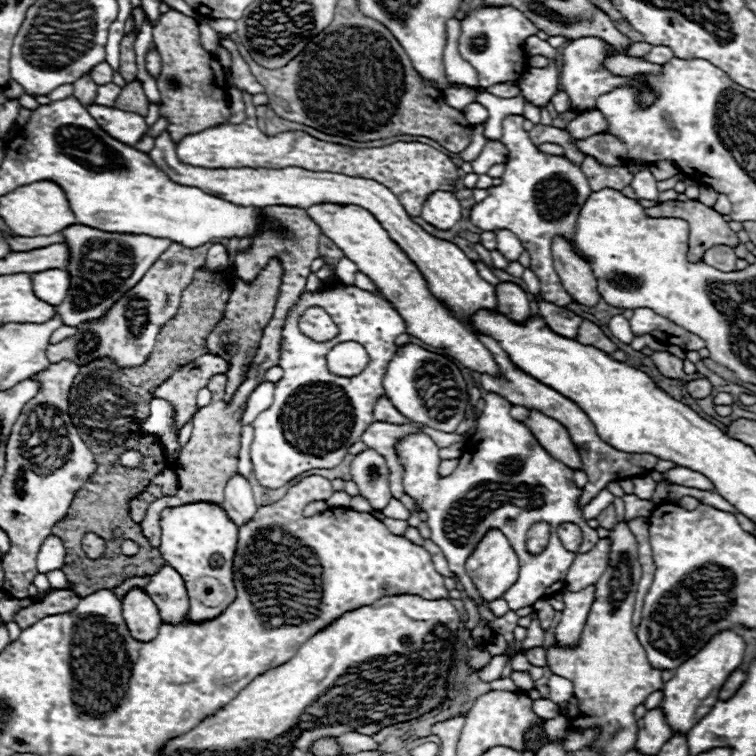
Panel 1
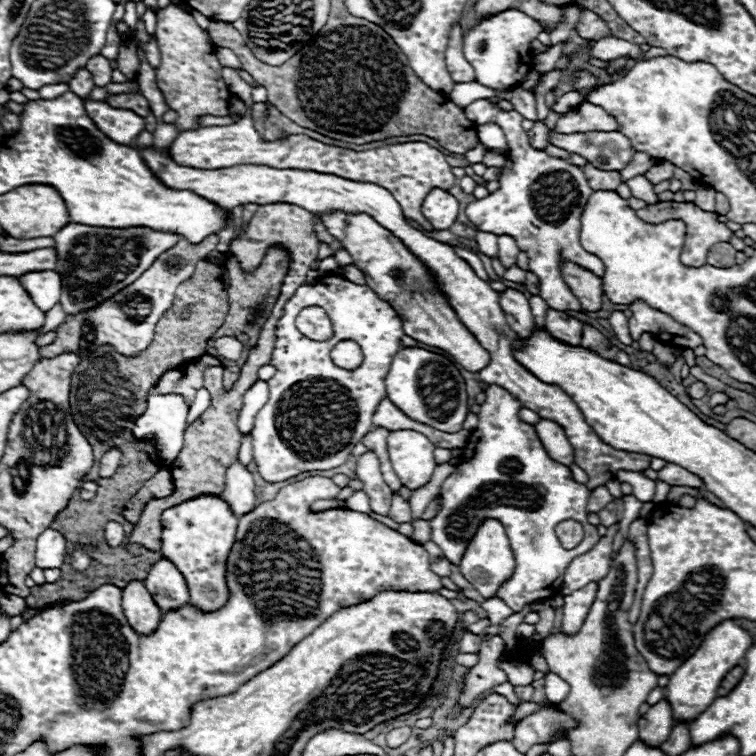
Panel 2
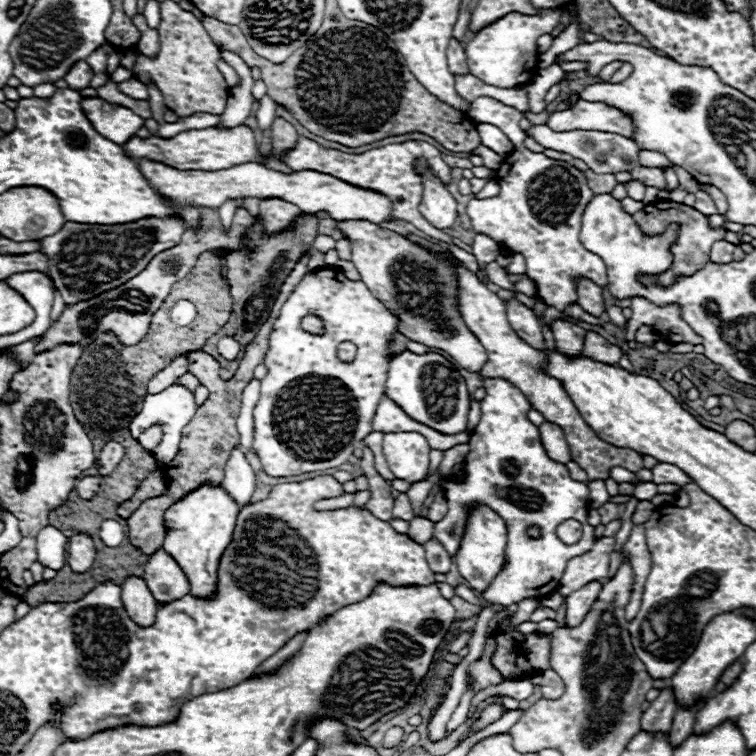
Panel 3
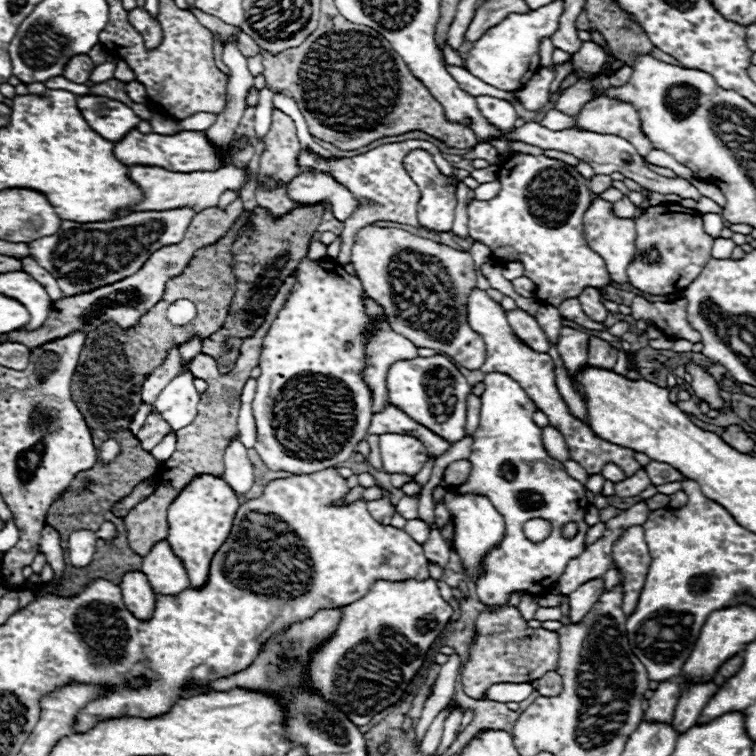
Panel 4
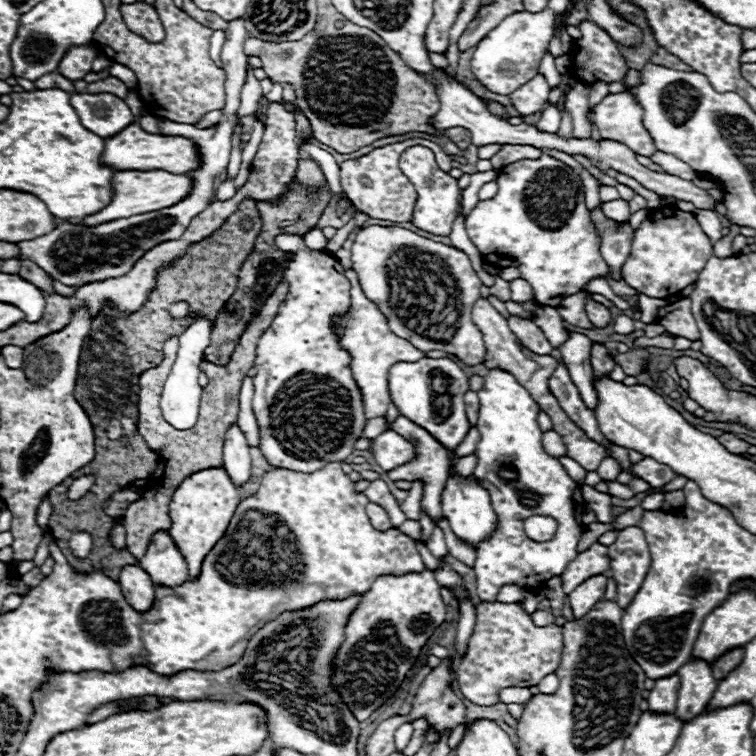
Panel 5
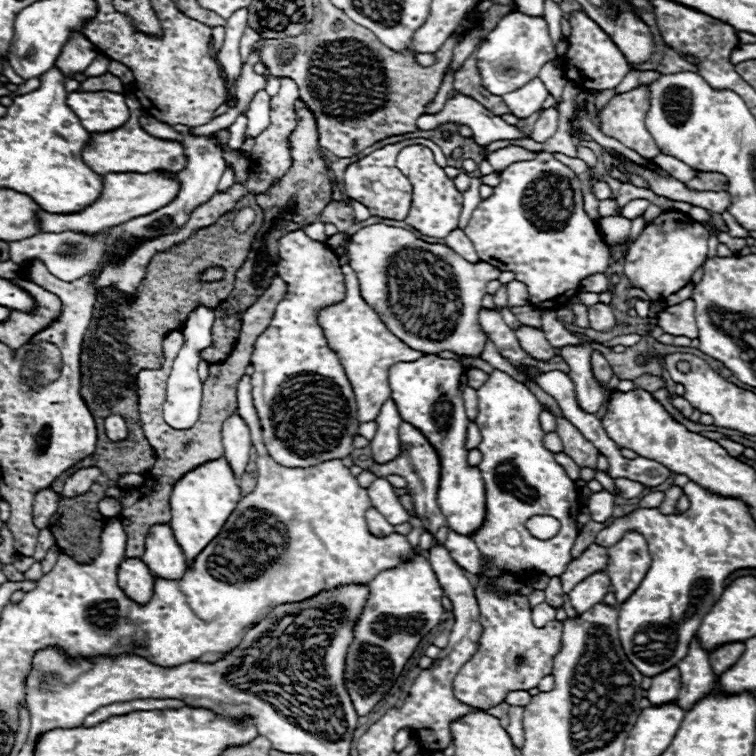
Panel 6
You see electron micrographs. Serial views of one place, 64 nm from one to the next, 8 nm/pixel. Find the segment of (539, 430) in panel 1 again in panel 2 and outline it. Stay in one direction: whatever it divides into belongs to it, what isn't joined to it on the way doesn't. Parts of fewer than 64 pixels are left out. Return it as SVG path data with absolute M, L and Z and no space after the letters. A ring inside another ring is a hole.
M540 418L540 422L534 424L534 430L536 430L542 446L548 450L548 454L552 458L556 458L556 462L564 462L566 466L574 464L574 450L560 424Z

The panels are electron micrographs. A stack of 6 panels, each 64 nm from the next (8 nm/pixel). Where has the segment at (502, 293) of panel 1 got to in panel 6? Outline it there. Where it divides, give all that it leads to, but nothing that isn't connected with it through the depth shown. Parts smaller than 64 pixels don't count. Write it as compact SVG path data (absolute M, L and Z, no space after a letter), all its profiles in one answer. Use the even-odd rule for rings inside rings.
M518 326L514 330L516 338L520 338L520 346L524 346L524 350L528 350L528 354L532 354L532 358L552 358L556 356L556 348L552 348L548 344L548 340L544 338L544 332L532 326Z

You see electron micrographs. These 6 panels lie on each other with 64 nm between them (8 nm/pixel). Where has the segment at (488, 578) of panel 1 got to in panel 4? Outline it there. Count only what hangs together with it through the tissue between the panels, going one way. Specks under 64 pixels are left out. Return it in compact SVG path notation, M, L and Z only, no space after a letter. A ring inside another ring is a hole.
M448 490L444 494L444 502L446 502L448 510L456 518L456 538L454 538L456 554L462 560L466 576L470 576L476 582L480 578L480 572L482 572L482 560L504 538L504 520L502 520L502 516L496 512L496 508L490 504L490 500L486 496L474 496L474 494L470 494L470 496L454 496Z

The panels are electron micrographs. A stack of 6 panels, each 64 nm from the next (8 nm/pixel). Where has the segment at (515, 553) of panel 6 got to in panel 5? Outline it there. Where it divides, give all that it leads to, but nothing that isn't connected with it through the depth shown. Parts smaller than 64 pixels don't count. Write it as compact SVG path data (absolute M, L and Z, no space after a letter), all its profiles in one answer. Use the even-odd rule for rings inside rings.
M490 370L484 376L484 388L478 392L478 398L480 416L476 428L480 432L480 442L474 450L478 458L474 478L480 478L484 490L488 490L500 528L490 540L478 545L474 571L480 600L496 602L502 586L512 584L526 590L540 590L550 578L560 576L566 570L568 562L578 556L576 548L584 532L582 514L586 510L586 502L582 500L580 484L566 474L556 458L544 452L542 430L536 422L540 406L512 374ZM484 438L488 438L488 442L492 442L492 438L500 438L500 442L516 442L518 446L512 446L514 454L510 454L510 462L492 462L492 458L496 458L496 446L492 446L492 450L484 450ZM530 516L554 518L558 522L554 538L548 542L532 542L522 528L524 520Z

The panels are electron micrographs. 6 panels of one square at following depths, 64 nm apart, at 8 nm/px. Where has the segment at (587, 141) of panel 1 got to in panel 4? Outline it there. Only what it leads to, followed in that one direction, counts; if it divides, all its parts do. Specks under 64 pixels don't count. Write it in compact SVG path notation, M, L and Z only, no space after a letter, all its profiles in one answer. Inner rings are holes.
M528 122L522 128L516 128L516 140L518 142L528 142L528 144L534 144L534 146L540 146L542 150L558 150L558 152L572 154L578 160L584 160L586 164L590 164L592 170L594 170L594 174L622 172L626 178L634 180L636 184L640 184L642 188L648 188L652 192L658 192L658 194L678 194L682 198L694 198L694 200L700 198L700 192L688 180L666 178L666 176L660 176L660 174L652 172L642 162L642 156L636 152L636 148L628 140L624 140L620 136L598 134L598 132L584 132L584 130L574 130L574 128L552 132L552 130L544 128L544 126L540 126L538 122Z

